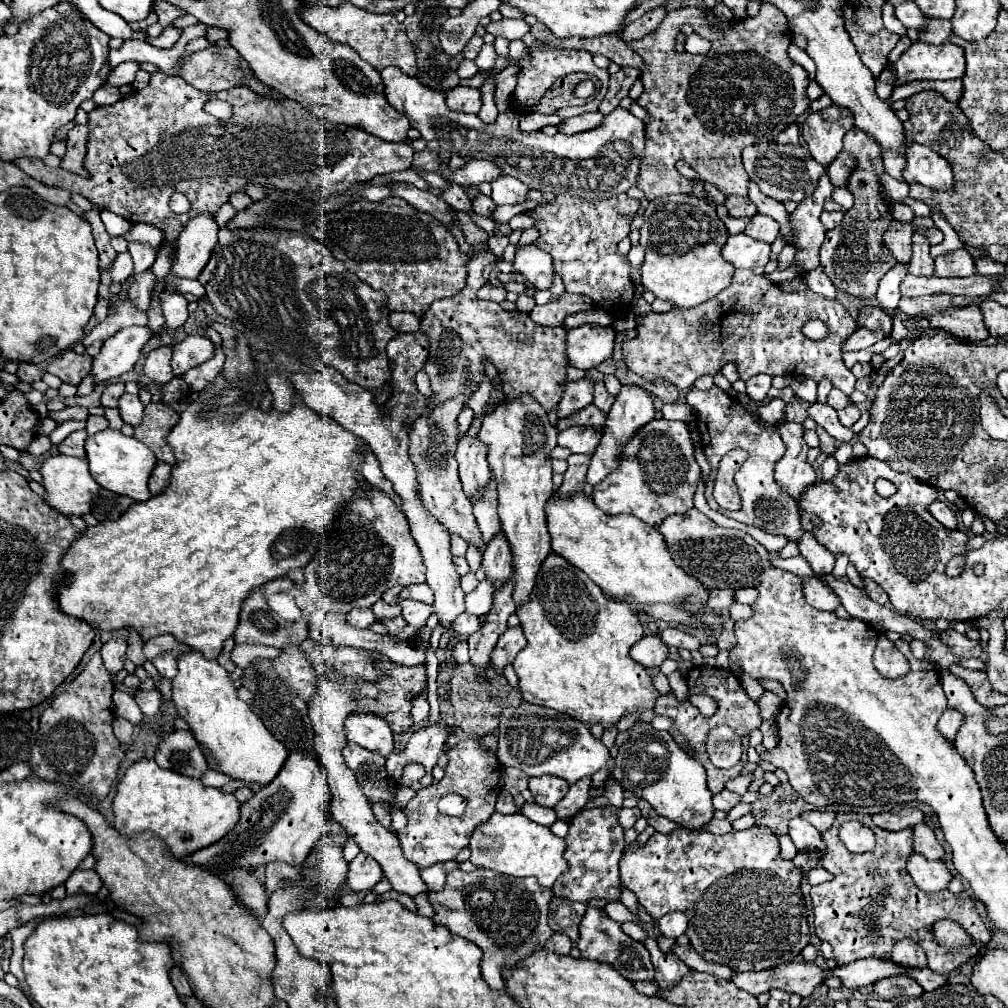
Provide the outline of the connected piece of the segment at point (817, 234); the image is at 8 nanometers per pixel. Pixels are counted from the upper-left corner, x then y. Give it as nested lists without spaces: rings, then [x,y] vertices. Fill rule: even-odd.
[[[824,172],[824,176],[820,176],[816,192],[804,198],[804,202],[798,202],[798,208],[792,212],[792,228],[796,232],[794,264],[802,266],[802,272],[810,272],[820,264],[818,250],[826,234],[820,222],[820,214],[824,212],[824,202],[830,198],[834,188],[836,186],[830,182],[828,174]]]

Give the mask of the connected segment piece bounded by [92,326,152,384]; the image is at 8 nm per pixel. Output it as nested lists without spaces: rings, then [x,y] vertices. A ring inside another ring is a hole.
[[[128,326],[118,330],[112,338],[108,338],[102,344],[98,356],[94,356],[92,376],[96,384],[130,372],[140,358],[140,350],[150,338],[152,330],[148,326]]]

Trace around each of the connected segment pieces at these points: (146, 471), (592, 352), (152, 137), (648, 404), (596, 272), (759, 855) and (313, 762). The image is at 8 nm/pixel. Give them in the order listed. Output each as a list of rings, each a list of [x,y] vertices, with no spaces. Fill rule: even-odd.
[[[108,428],[94,436],[88,436],[86,454],[88,454],[86,456],[88,470],[102,488],[112,490],[116,494],[130,496],[136,502],[144,502],[144,500],[152,498],[152,494],[148,490],[148,478],[158,460],[152,454],[152,450],[148,450],[148,446],[144,446],[144,442],[138,442],[134,436],[124,436],[120,430]]]
[[[584,324],[568,332],[566,354],[568,360],[582,370],[598,366],[612,356],[616,332],[610,326]]]
[[[154,72],[150,76],[150,84],[142,90],[132,92],[126,98],[120,98],[116,104],[100,106],[90,112],[90,136],[88,136],[88,154],[84,158],[84,168],[88,170],[88,178],[72,174],[64,168],[50,168],[38,158],[20,158],[14,164],[32,176],[34,180],[68,190],[72,194],[86,196],[98,210],[110,210],[130,222],[146,222],[154,224],[164,232],[164,240],[172,244],[170,258],[174,258],[176,238],[186,222],[200,212],[216,212],[216,208],[228,202],[228,196],[236,190],[244,190],[246,184],[258,182],[266,188],[284,188],[294,190],[305,196],[316,194],[334,194],[348,190],[354,182],[372,180],[378,174],[388,174],[396,170],[406,170],[412,166],[414,150],[406,142],[384,142],[360,128],[346,124],[332,124],[328,120],[316,118],[310,110],[298,106],[292,100],[270,100],[256,98],[252,90],[246,86],[222,90],[218,94],[206,94],[192,88],[180,76],[164,76],[162,72]],[[208,98],[220,98],[230,102],[232,118],[222,122],[202,110]],[[260,114],[260,122],[252,122],[250,118]],[[174,192],[182,192],[190,200],[190,210],[186,214],[174,214],[168,206],[170,196]]]
[[[622,384],[618,396],[616,396],[616,402],[612,404],[610,412],[608,412],[608,420],[606,420],[606,426],[604,426],[604,434],[602,434],[602,440],[596,448],[596,452],[592,454],[592,460],[590,460],[590,468],[588,468],[588,474],[586,474],[586,482],[590,486],[596,486],[598,482],[602,482],[606,478],[606,474],[610,474],[614,468],[616,468],[616,458],[622,450],[622,444],[644,424],[648,424],[652,418],[654,418],[656,410],[654,410],[654,398],[650,392],[646,392],[644,388],[638,388],[638,386],[630,386],[630,384]]]
[[[568,194],[556,196],[552,202],[542,202],[528,210],[534,228],[540,232],[534,246],[552,256],[554,270],[562,278],[566,292],[588,294],[604,310],[624,310],[634,296],[634,284],[630,280],[630,262],[618,252],[616,244],[628,236],[630,222],[638,208],[640,202],[626,194],[592,202]],[[594,206],[598,206],[598,210],[594,210]]]
[[[760,824],[724,836],[698,830],[674,830],[670,834],[654,834],[646,844],[628,844],[620,860],[620,878],[622,886],[638,896],[654,920],[670,910],[682,910],[690,922],[686,936],[704,960],[726,964],[736,972],[770,970],[792,962],[810,940],[808,910],[800,890],[802,870],[792,862],[780,860],[778,854],[780,844],[776,834]]]
[[[292,752],[278,776],[270,784],[262,786],[254,798],[242,804],[242,818],[234,830],[216,844],[194,852],[188,860],[220,876],[232,868],[250,870],[250,866],[266,866],[268,862],[286,862],[300,868],[316,848],[320,836],[328,830],[328,802],[330,790],[320,760],[316,756]]]

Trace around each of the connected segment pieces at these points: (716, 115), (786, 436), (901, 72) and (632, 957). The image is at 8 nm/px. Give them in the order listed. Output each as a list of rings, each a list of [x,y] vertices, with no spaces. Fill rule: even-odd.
[[[764,2],[756,16],[730,22],[720,22],[710,10],[696,6],[668,10],[662,24],[652,30],[652,34],[644,34],[644,38],[626,42],[626,46],[640,54],[646,64],[640,76],[644,82],[644,92],[638,98],[638,104],[650,112],[650,120],[646,122],[646,148],[636,186],[646,194],[648,200],[668,194],[692,192],[694,180],[684,178],[676,170],[678,160],[688,162],[692,170],[696,170],[698,182],[710,182],[726,196],[748,196],[750,178],[742,164],[742,150],[752,144],[776,140],[780,130],[786,130],[792,122],[810,110],[810,98],[806,94],[808,72],[788,58],[786,50],[792,42],[792,34],[788,34],[790,30],[784,14],[776,10],[776,6]],[[684,24],[692,24],[694,34],[710,40],[712,50],[708,54],[688,54],[674,48],[676,36]]]
[[[782,422],[778,428],[786,444],[786,456],[776,464],[776,482],[798,500],[802,490],[816,480],[814,468],[806,464],[810,448],[804,442],[804,426],[798,422]]]
[[[914,42],[894,64],[898,84],[912,80],[952,80],[966,72],[964,50],[952,42],[934,46],[928,42]]]
[[[588,906],[586,914],[584,914],[582,922],[580,922],[580,938],[578,938],[576,946],[578,946],[580,954],[582,954],[582,958],[596,960],[596,962],[602,962],[602,964],[614,964],[612,968],[616,968],[630,982],[652,980],[654,978],[654,966],[650,962],[650,954],[648,954],[646,946],[642,942],[634,942],[630,936],[626,936],[622,932],[620,924],[614,922],[612,918],[608,918],[604,914],[604,910]]]

